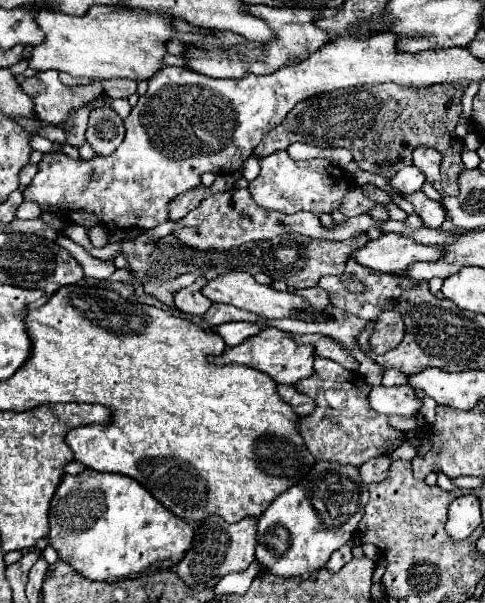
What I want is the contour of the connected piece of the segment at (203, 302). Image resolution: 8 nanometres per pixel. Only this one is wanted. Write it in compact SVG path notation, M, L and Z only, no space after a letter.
M197 278L189 288L183 288L181 292L177 292L177 296L175 296L177 308L181 312L187 312L187 314L203 316L209 310L209 306L211 306L211 300L201 294L201 288L205 284L207 284L205 278Z

